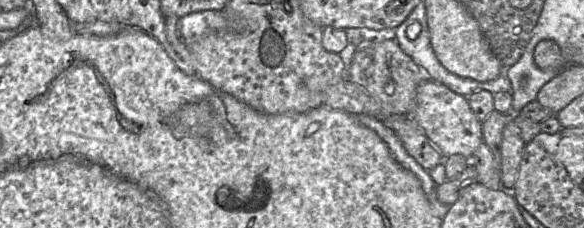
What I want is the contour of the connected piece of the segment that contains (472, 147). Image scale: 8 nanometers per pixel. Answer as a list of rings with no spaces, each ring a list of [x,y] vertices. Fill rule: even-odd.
[[[430,78],[425,79],[418,86],[416,106],[413,111],[402,115],[410,115],[444,157],[460,154],[471,159],[484,141],[482,123],[473,113],[468,97],[459,95]]]

